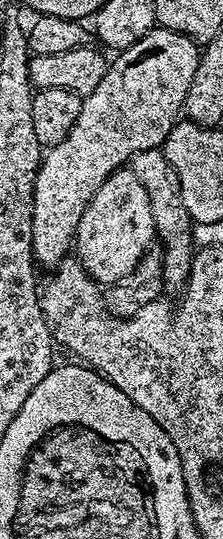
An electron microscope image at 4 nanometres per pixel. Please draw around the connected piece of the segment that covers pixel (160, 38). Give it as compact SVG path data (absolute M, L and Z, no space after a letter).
M163 28L149 29L130 48L119 51L116 58L107 63L100 83L92 92L83 95L80 111L74 126L58 145L51 147L41 157L37 168L36 182L33 185L33 228L32 257L37 267L55 268L69 257L73 249L78 224L82 212L90 204L94 192L111 176L115 170L128 164L136 153L163 147L164 137L174 125L172 113L186 96L186 88L196 71L198 46L193 39L184 34L176 34Z

